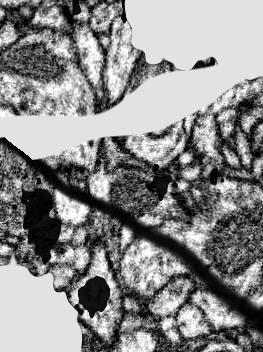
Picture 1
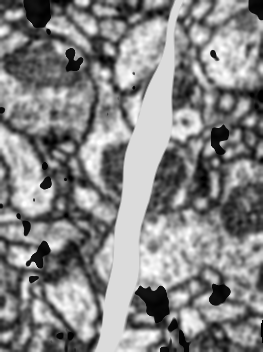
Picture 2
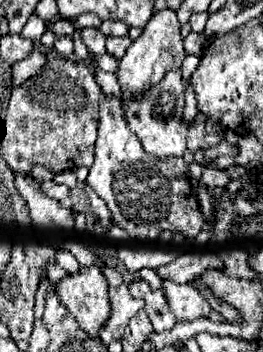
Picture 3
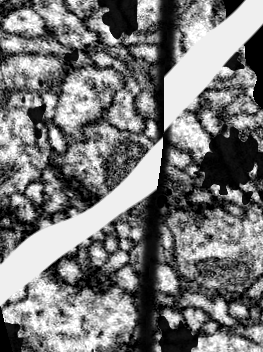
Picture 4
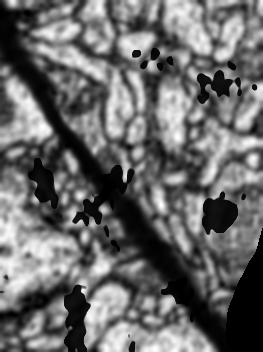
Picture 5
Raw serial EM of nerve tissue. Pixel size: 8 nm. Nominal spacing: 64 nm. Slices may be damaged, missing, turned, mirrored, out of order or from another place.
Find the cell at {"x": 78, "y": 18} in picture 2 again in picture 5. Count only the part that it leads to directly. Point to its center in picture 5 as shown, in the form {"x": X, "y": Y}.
{"x": 168, "y": 301}

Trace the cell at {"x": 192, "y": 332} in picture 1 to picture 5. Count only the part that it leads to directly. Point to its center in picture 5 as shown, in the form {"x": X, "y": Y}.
{"x": 63, "y": 30}

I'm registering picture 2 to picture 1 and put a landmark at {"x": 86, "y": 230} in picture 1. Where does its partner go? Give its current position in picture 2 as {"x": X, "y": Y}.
{"x": 50, "y": 215}

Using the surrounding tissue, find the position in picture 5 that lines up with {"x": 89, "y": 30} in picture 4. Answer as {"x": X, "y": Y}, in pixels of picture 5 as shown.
{"x": 124, "y": 38}

